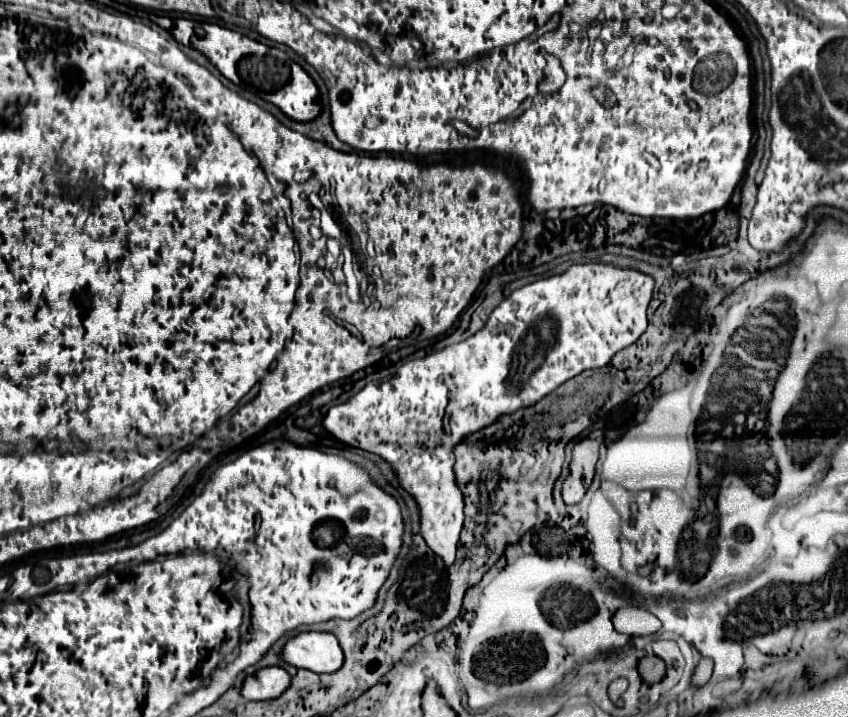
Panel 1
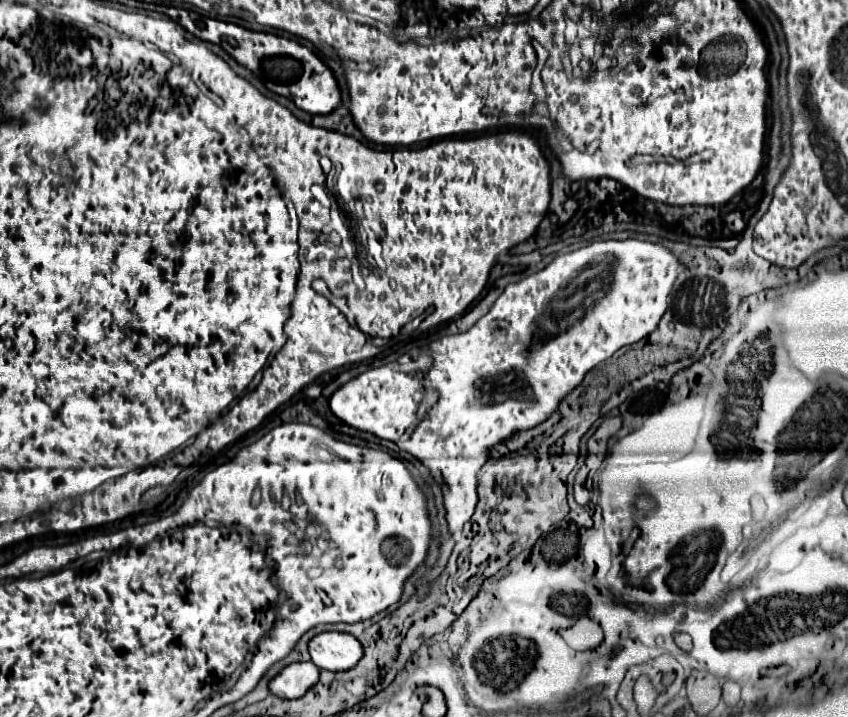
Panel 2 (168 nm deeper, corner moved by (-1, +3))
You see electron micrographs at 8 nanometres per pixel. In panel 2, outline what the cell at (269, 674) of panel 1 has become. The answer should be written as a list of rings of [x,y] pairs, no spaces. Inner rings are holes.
[[[314,662],[290,664],[270,682],[270,692],[280,698],[302,698],[318,680],[320,668]]]

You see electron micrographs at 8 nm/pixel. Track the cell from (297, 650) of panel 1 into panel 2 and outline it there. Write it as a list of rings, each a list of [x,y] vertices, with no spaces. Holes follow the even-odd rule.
[[[322,632],[308,644],[312,662],[322,670],[350,670],[362,658],[362,644],[352,634]]]

